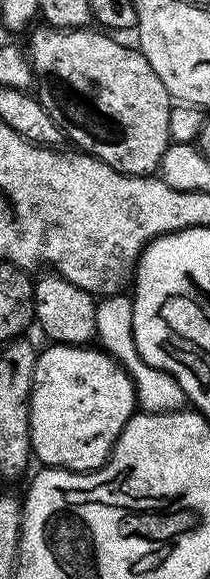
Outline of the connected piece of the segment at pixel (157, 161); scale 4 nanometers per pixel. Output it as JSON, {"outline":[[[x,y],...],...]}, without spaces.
{"outline":[[[46,24],[40,25],[40,30],[32,29],[31,34],[31,50],[29,49],[29,61],[31,63],[31,73],[33,75],[33,90],[37,95],[39,103],[45,108],[45,112],[49,112],[49,116],[63,131],[66,141],[69,143],[76,142],[78,149],[85,154],[91,154],[94,158],[101,159],[105,164],[109,164],[113,169],[119,170],[123,174],[133,174],[136,176],[151,176],[158,171],[161,164],[161,156],[165,156],[167,147],[171,145],[171,137],[169,136],[169,112],[173,105],[171,93],[165,88],[165,84],[161,84],[161,80],[157,76],[157,72],[153,72],[153,68],[149,68],[149,60],[145,60],[145,56],[140,54],[134,45],[122,46],[118,42],[118,37],[112,36],[107,32],[100,32],[98,29],[80,28],[77,30],[61,30],[52,28]]]}

